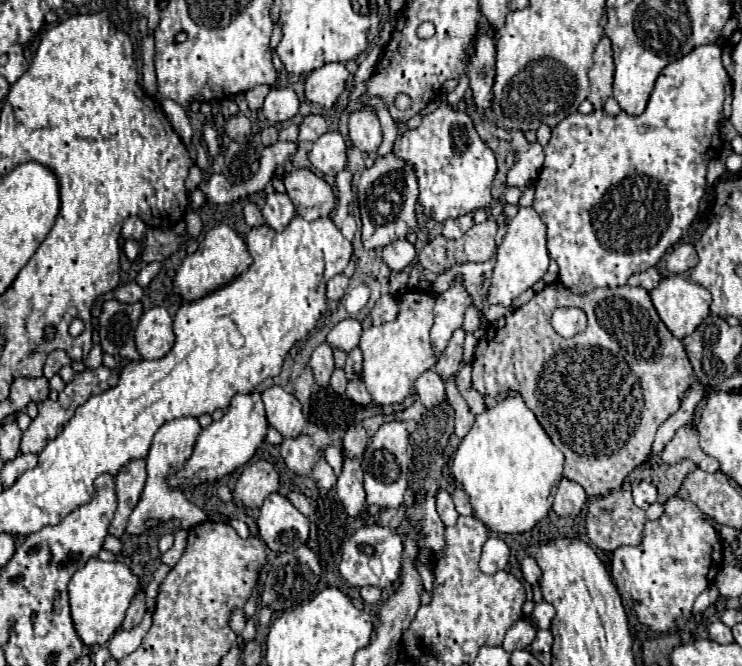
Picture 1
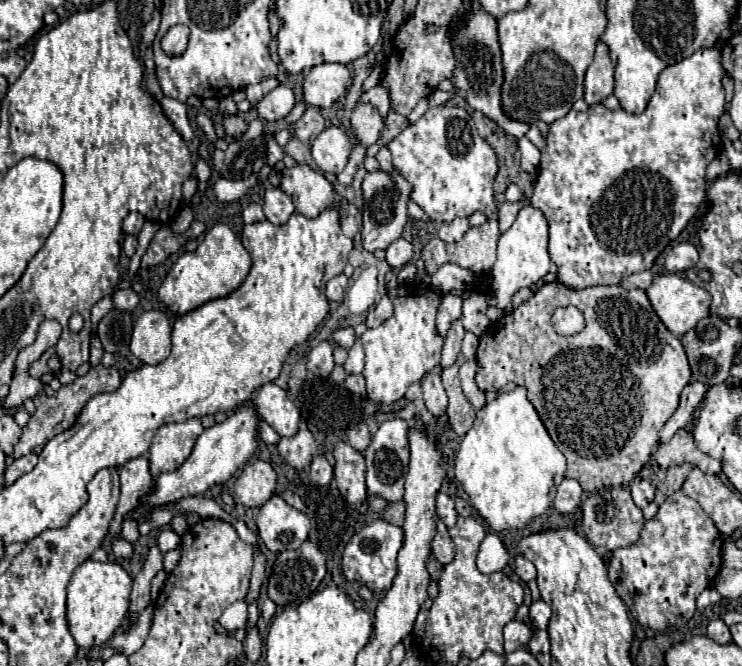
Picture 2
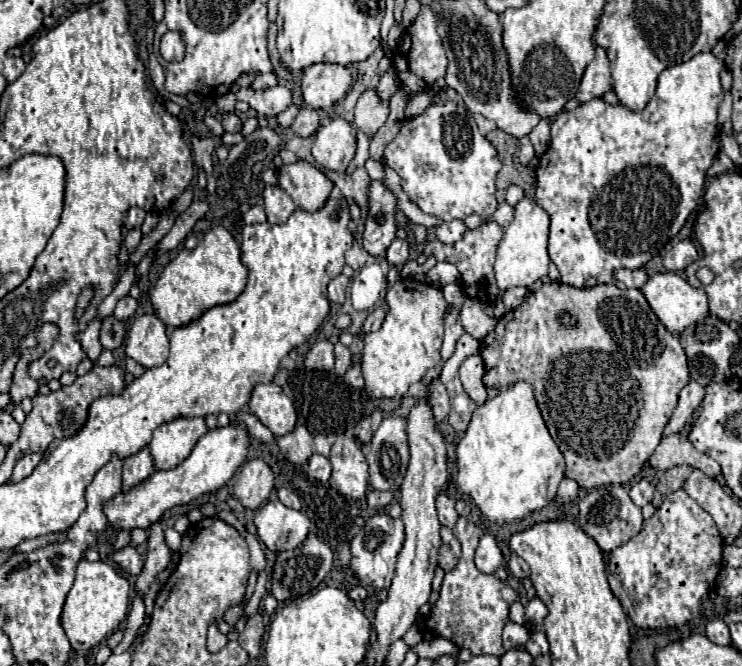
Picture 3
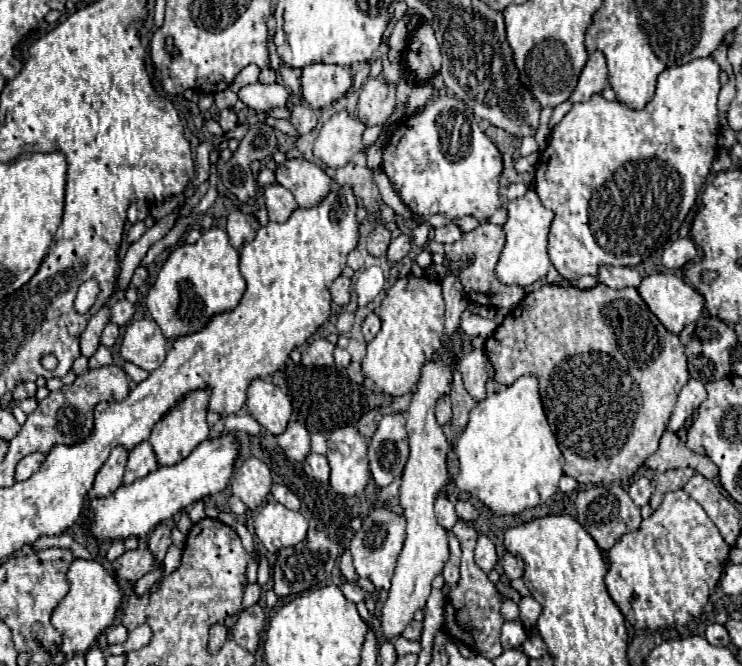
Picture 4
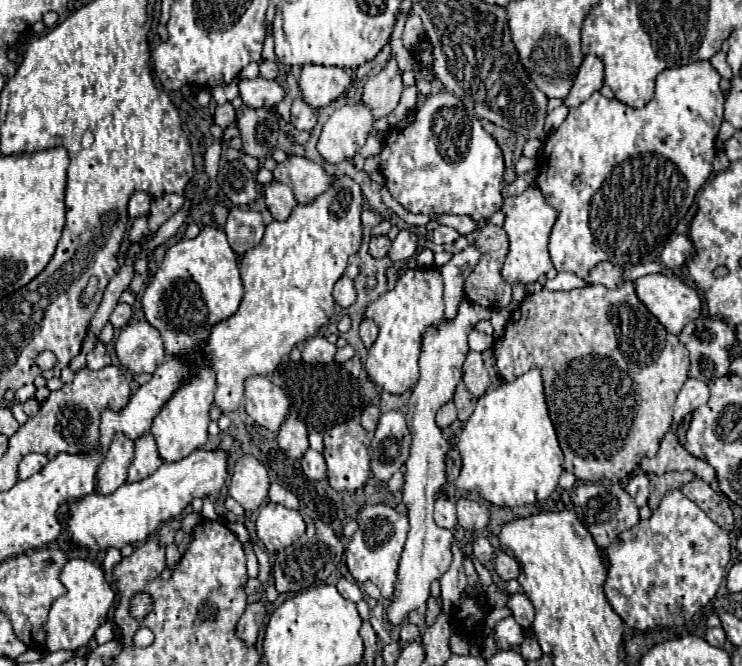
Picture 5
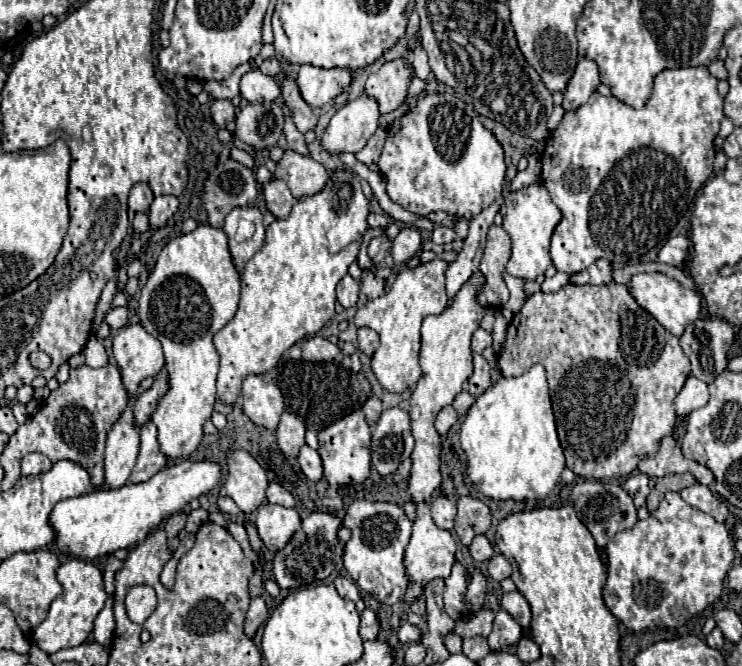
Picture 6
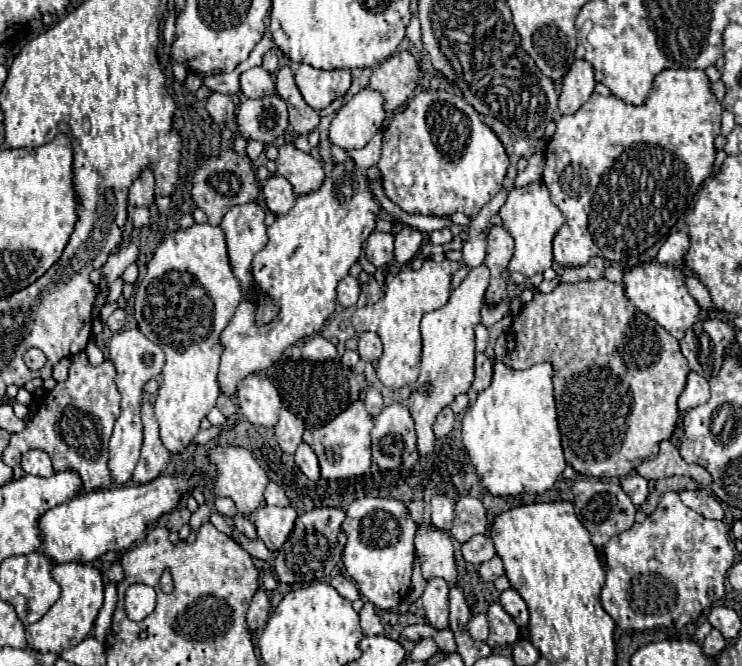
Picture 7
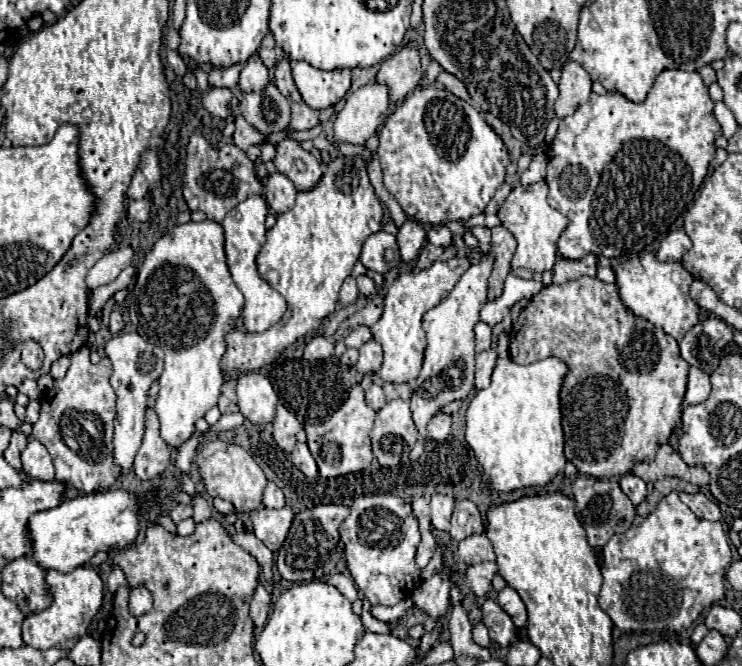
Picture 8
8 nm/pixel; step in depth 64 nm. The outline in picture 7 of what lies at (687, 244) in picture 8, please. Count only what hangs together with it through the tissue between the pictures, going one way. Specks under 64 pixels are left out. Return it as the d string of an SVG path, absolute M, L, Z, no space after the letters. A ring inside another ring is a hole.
M674 232L668 236L668 240L662 244L658 250L656 260L660 264L670 264L670 266L680 266L684 262L684 256L690 248L690 238L684 232Z

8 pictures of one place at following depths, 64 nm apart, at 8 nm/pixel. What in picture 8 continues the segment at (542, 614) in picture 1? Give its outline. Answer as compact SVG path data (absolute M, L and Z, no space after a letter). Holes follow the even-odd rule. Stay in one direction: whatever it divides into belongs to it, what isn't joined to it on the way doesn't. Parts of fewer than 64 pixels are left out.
M506 586L500 594L498 594L498 604L508 612L508 616L514 620L514 624L518 628L522 628L526 624L526 606L522 602L522 598L518 596L518 592L510 586Z

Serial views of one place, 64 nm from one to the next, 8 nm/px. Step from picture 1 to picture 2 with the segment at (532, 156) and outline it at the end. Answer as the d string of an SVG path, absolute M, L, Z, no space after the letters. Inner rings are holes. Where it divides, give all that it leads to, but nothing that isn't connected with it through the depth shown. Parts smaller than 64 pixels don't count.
M524 136L518 142L520 148L520 168L524 172L536 172L540 166L540 150Z

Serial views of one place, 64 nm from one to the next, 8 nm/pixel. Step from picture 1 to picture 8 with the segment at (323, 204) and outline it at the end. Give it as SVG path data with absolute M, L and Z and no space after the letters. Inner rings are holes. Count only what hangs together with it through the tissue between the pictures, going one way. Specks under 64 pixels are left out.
M290 138L276 144L274 166L280 174L288 176L296 184L298 192L312 190L322 178L320 162L310 152L302 150L296 140Z

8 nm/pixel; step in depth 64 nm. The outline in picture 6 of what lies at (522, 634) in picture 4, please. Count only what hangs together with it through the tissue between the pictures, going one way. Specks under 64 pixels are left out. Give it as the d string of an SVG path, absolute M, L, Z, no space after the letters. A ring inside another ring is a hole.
M504 610L496 612L496 620L494 620L494 628L488 636L488 644L490 650L506 650L512 648L520 642L522 638L522 628L520 624Z

